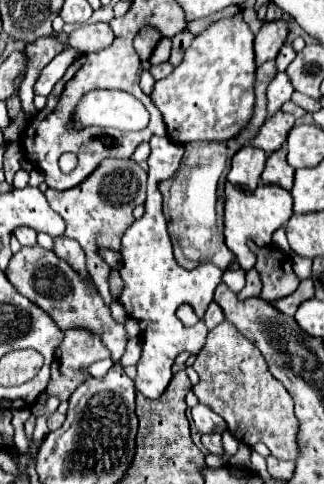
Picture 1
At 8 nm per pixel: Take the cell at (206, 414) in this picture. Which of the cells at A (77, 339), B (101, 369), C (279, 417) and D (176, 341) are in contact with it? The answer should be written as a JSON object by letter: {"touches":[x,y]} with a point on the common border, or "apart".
{"A":"apart","B":"apart","C":{"touches":[216,413]},"D":"apart"}

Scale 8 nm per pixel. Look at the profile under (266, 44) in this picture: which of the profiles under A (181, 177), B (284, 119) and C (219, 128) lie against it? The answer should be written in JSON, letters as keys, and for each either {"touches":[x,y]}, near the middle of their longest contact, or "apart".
{"A":{"touches":[266,61]},"B":"apart","C":{"touches":[254,52]}}

